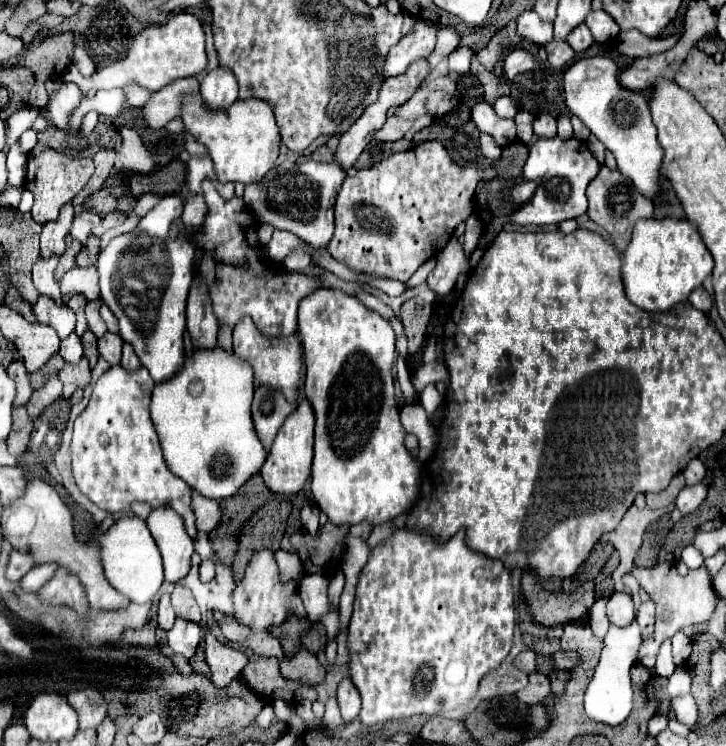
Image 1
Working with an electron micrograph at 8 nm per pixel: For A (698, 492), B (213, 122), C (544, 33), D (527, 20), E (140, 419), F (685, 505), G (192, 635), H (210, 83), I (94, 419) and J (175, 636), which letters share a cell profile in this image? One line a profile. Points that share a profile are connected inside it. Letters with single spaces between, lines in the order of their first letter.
A F
B
C D
E I
G J
H

